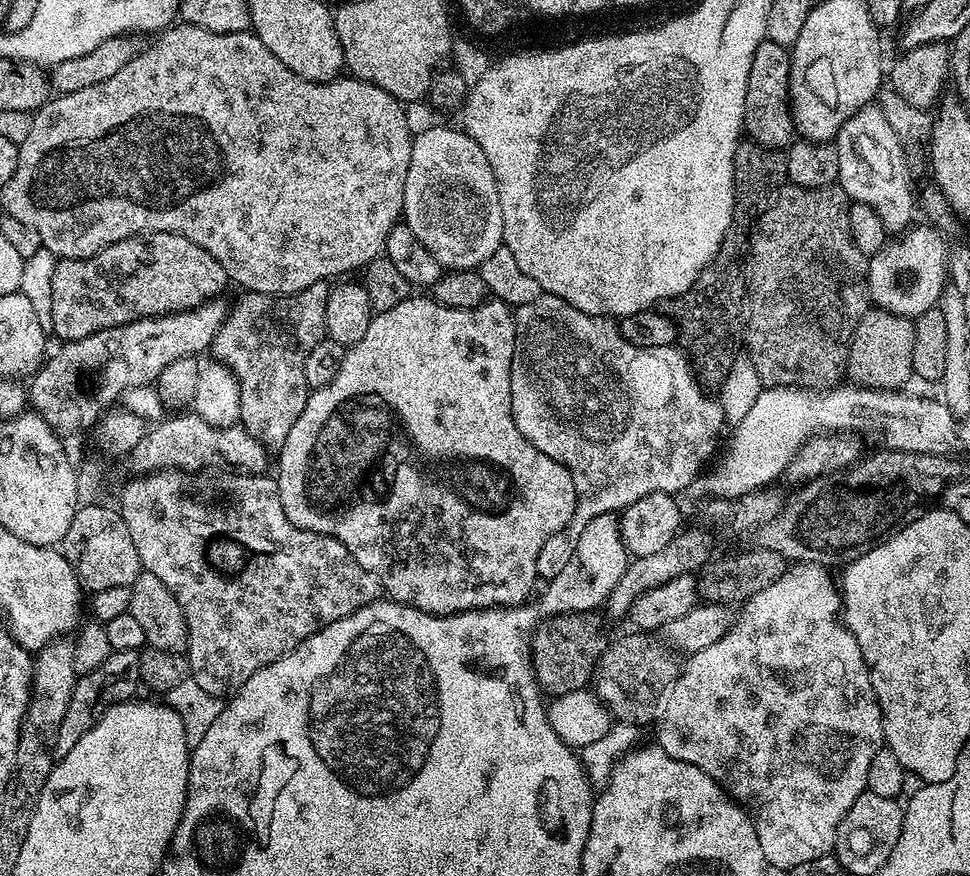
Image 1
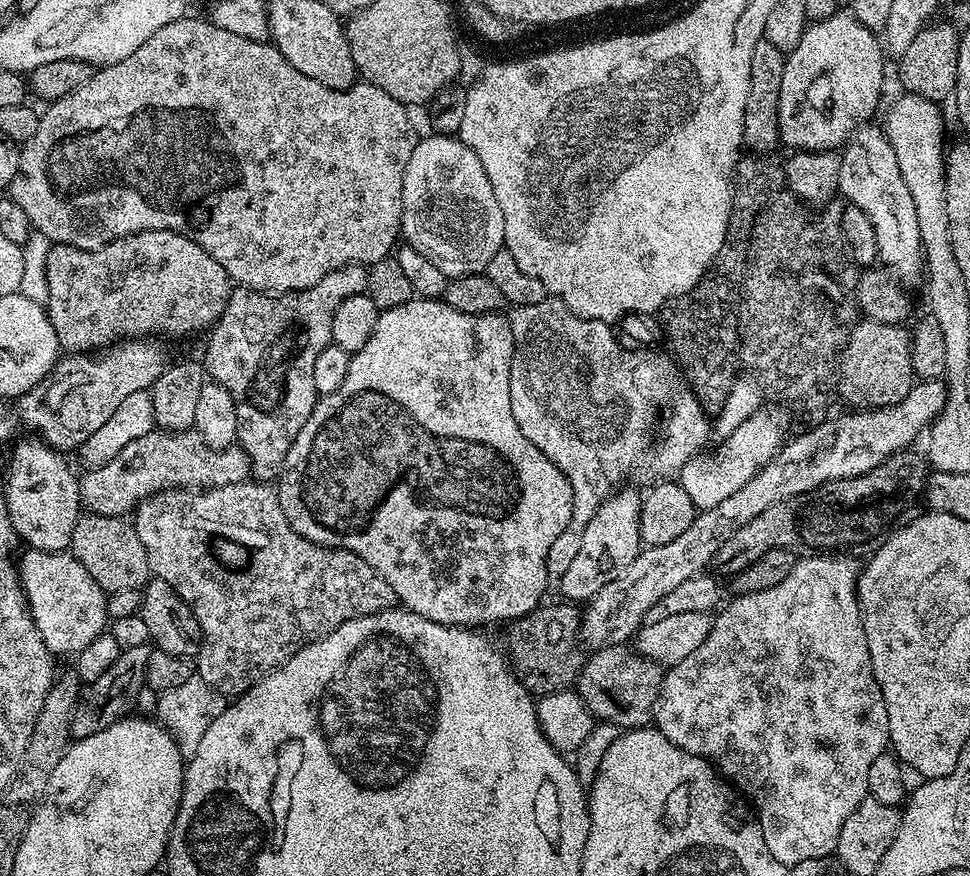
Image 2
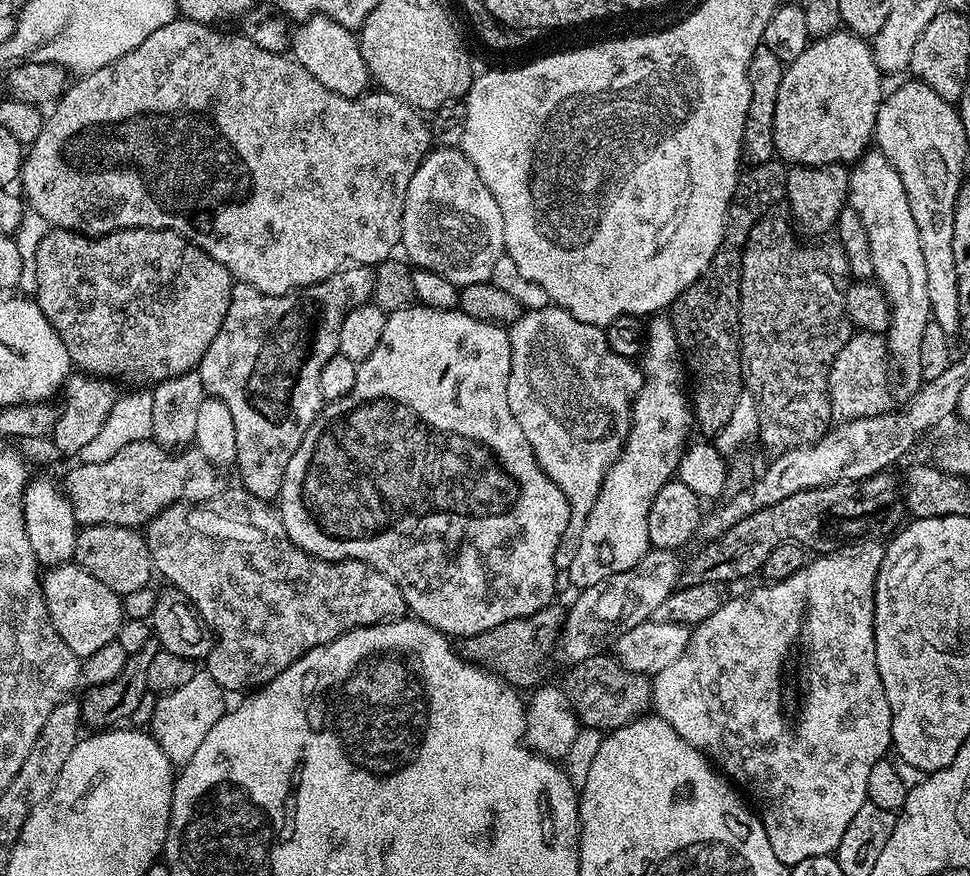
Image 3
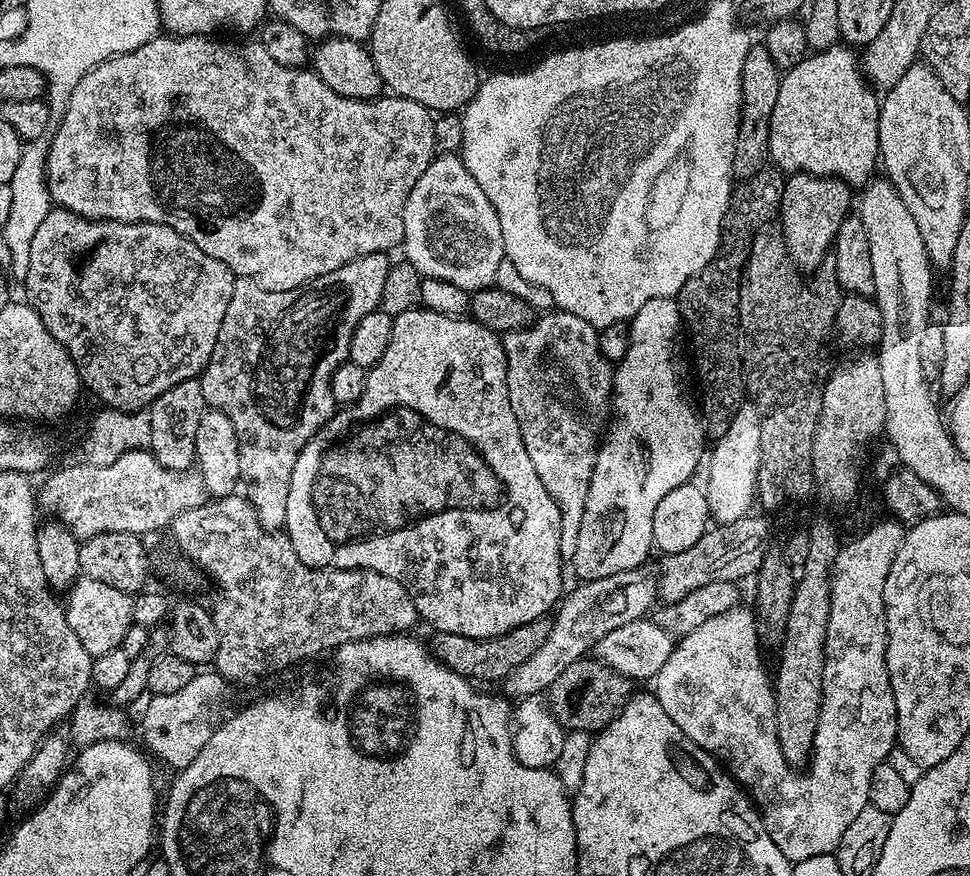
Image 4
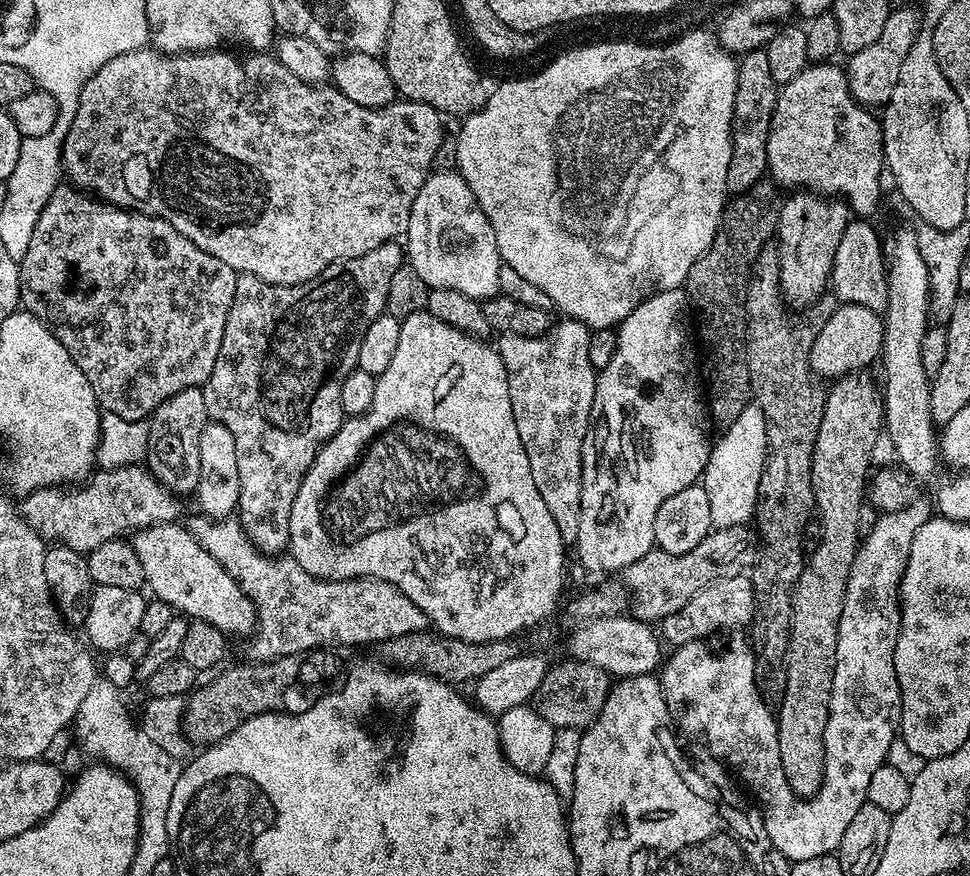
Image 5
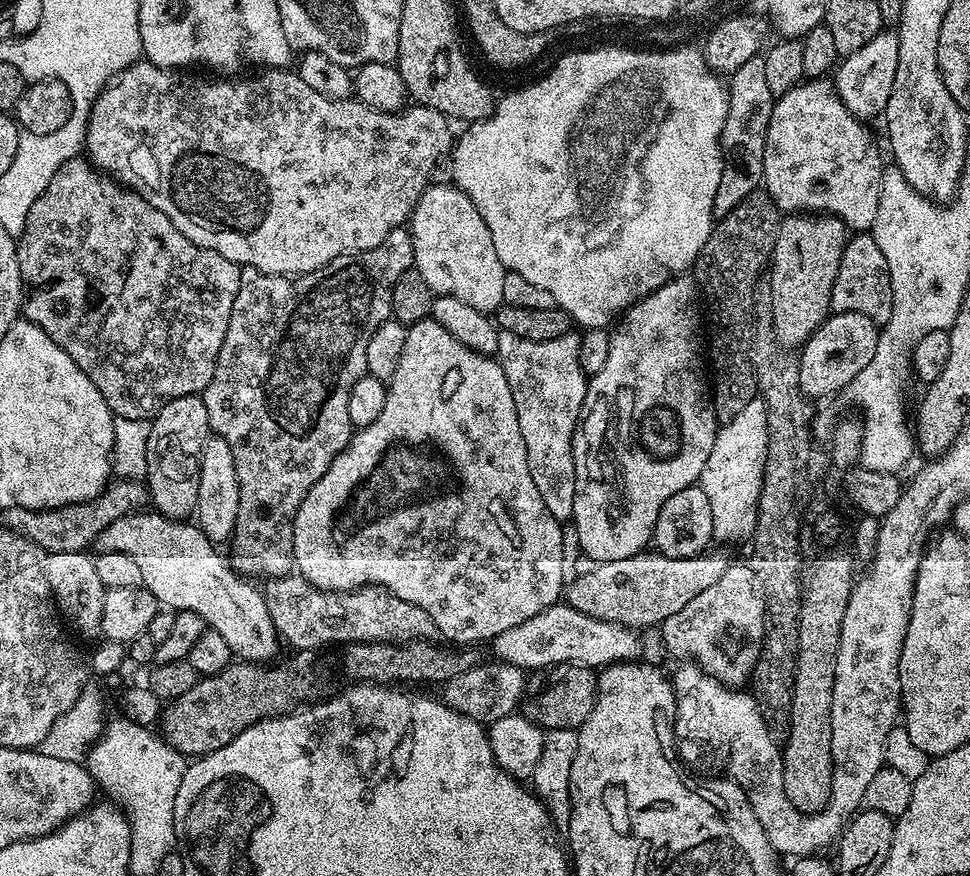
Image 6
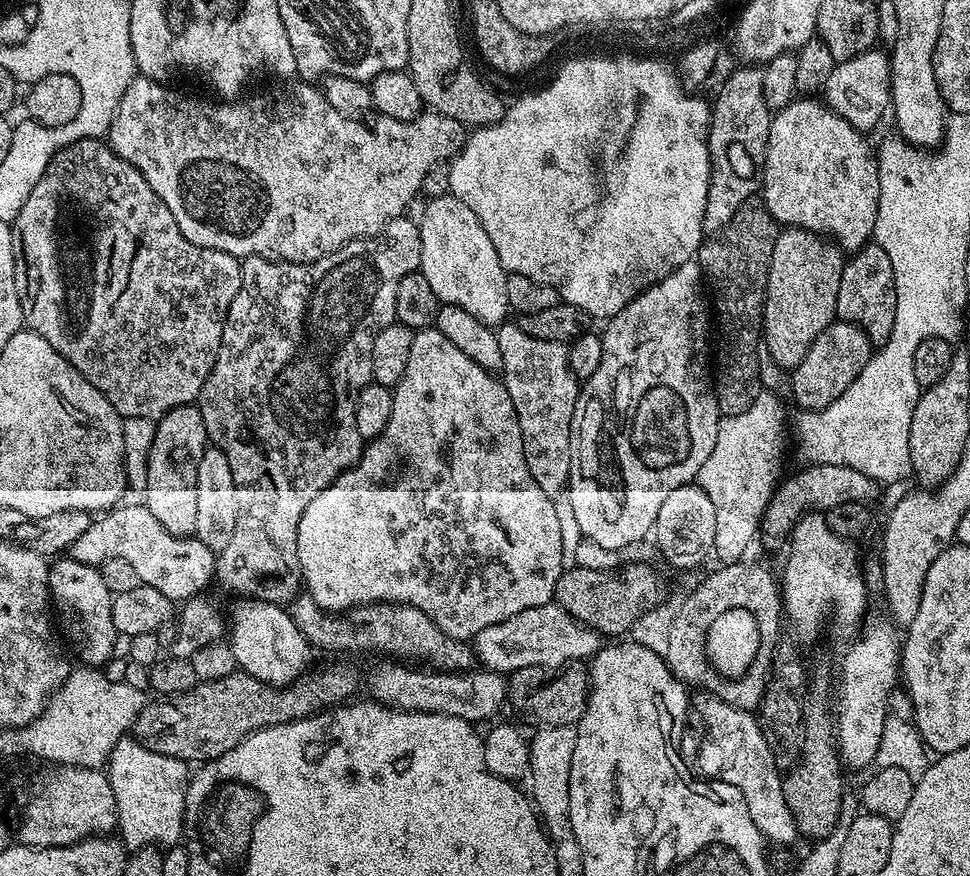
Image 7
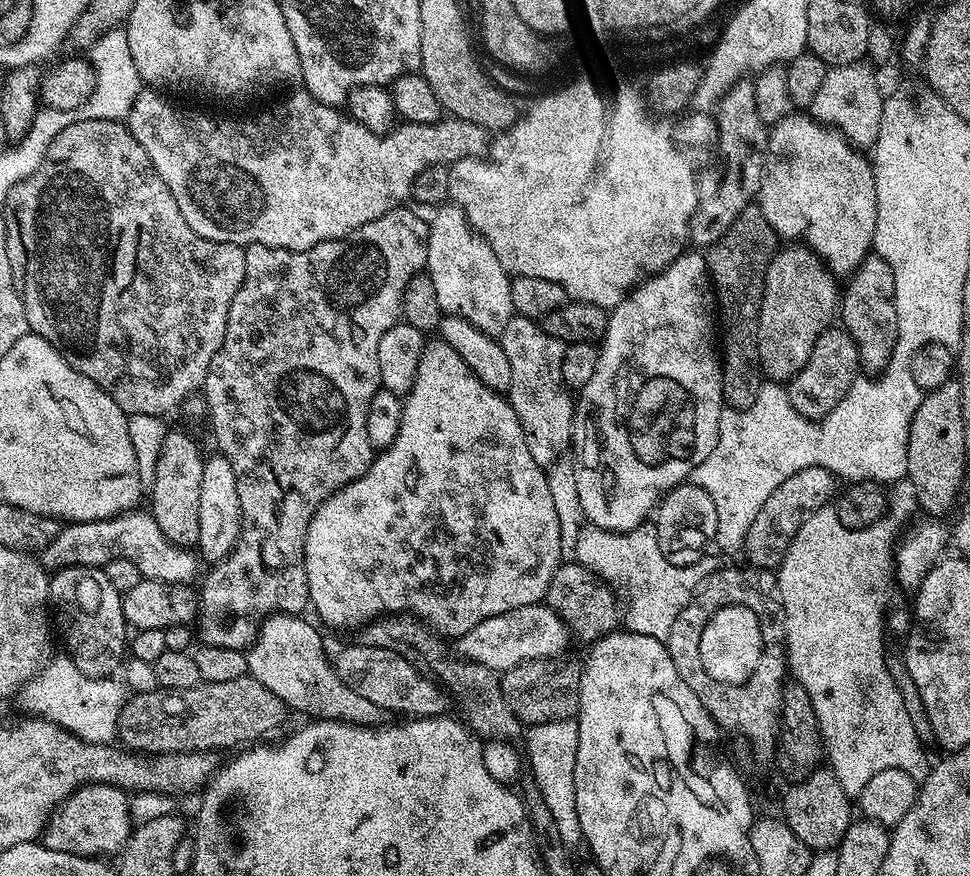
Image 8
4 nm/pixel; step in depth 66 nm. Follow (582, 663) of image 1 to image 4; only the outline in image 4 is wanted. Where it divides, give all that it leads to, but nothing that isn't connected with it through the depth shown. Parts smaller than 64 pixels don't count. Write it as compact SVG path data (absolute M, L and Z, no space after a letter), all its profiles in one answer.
M545 618L526 622L526 626L518 626L494 638L466 638L462 634L436 632L433 640L430 640L430 651L438 662L442 662L447 668L454 670L454 674L464 676L467 680L500 682L506 674L510 674L510 670L514 670L514 666L522 666L522 662L526 662L526 658L530 658L530 654L534 654L534 650L538 650L542 642L546 642L551 629L552 620Z

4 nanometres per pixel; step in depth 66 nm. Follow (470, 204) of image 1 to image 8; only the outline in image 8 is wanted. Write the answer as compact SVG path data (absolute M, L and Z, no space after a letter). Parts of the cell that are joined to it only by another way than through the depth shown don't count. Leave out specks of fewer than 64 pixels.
M445 202L435 209L428 224L428 263L426 275L434 282L441 313L466 318L478 330L499 337L500 331L510 322L510 274L498 262L498 254L468 224L466 214L451 202Z

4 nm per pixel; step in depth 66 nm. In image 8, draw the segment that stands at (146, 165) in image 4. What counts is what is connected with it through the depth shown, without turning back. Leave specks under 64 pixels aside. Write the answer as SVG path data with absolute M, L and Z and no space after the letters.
M142 90L136 96L132 109L129 110L126 117L128 131L142 146L142 150L146 150L146 154L150 158L154 170L162 178L162 182L166 182L166 186L170 186L170 194L174 194L174 202L178 202L178 210L182 214L182 218L186 218L186 226L190 226L190 230L194 230L194 234L198 234L210 242L230 242L241 246L261 244L267 248L309 252L311 248L318 246L324 240L337 240L348 236L354 230L366 226L366 222L374 222L374 218L382 218L382 214L401 207L412 195L414 178L418 178L418 174L422 174L422 170L426 170L426 166L434 166L435 164L451 166L460 160L480 158L490 148L488 129L478 126L474 122L455 118L441 118L432 124L404 122L393 127L391 132L381 134L366 130L366 126L362 126L357 120L342 114L339 107L318 102L307 90L296 90L285 96L288 97L281 104L274 105L269 112L264 112L261 116L248 116L245 120L211 120L204 112L191 112L188 108L175 108L164 97L164 94L156 90Z

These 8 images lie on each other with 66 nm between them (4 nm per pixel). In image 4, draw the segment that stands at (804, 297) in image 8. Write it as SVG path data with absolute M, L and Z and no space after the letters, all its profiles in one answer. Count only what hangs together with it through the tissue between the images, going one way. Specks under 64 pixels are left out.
M794 172L785 179L784 189L780 192L778 223L788 256L797 268L816 268L823 262L824 255L832 252L838 226L842 226L854 208L852 192L849 184L836 176L811 176L808 172Z

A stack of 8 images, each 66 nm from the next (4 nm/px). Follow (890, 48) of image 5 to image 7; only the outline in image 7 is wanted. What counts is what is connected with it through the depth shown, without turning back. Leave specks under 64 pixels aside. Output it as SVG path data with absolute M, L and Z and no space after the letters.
M873 46L854 58L839 61L822 91L823 103L846 118L850 126L865 134L871 133L871 128L879 126L880 119L886 116L890 108L892 65L889 53L879 52L878 49L880 48Z

